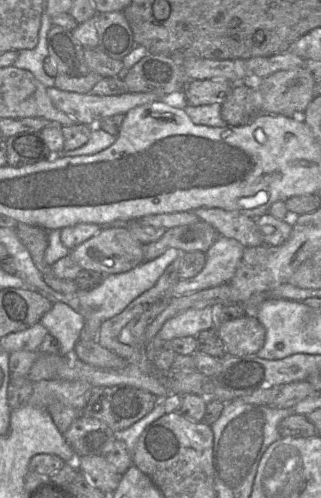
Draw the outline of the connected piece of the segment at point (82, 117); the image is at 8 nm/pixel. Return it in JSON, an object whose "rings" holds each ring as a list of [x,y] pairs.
{"rings":[[[47,88],[47,94],[56,108],[78,123],[95,127],[104,118],[116,114],[125,115],[131,109],[152,103],[161,98],[153,93],[130,93],[98,96],[91,93],[76,93]]]}

